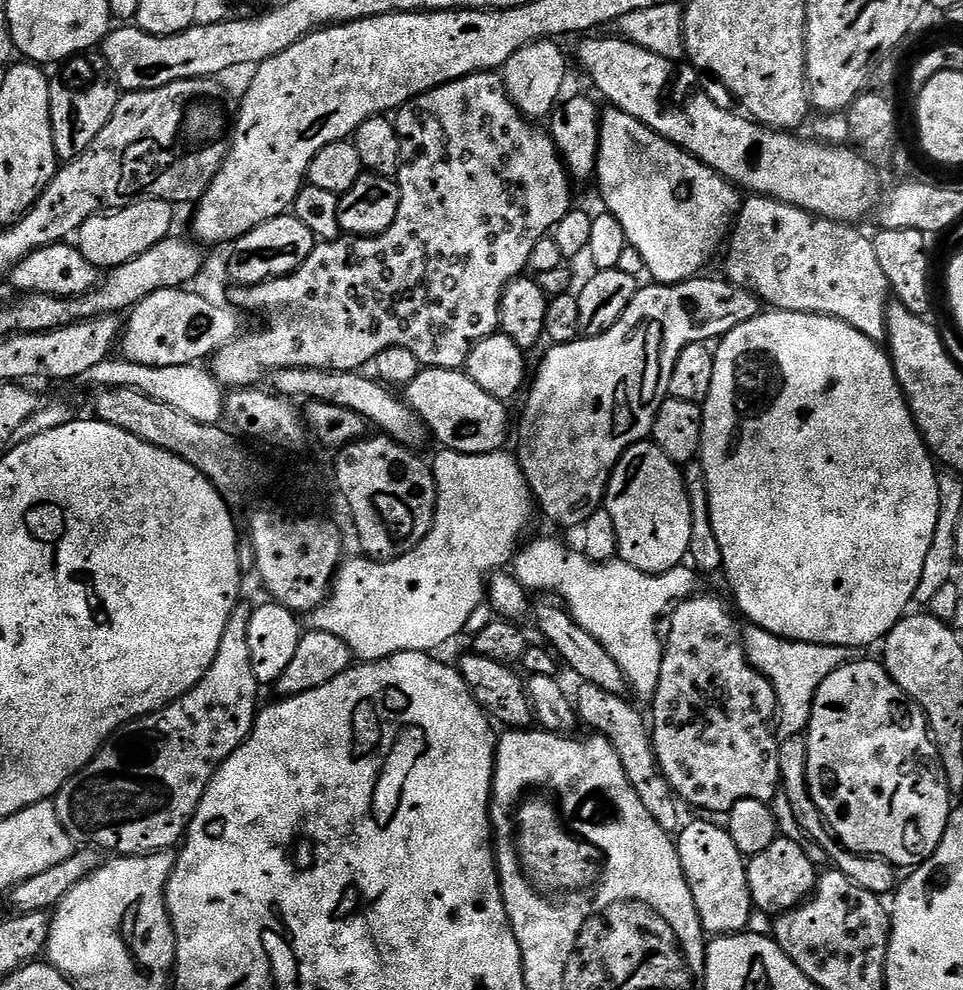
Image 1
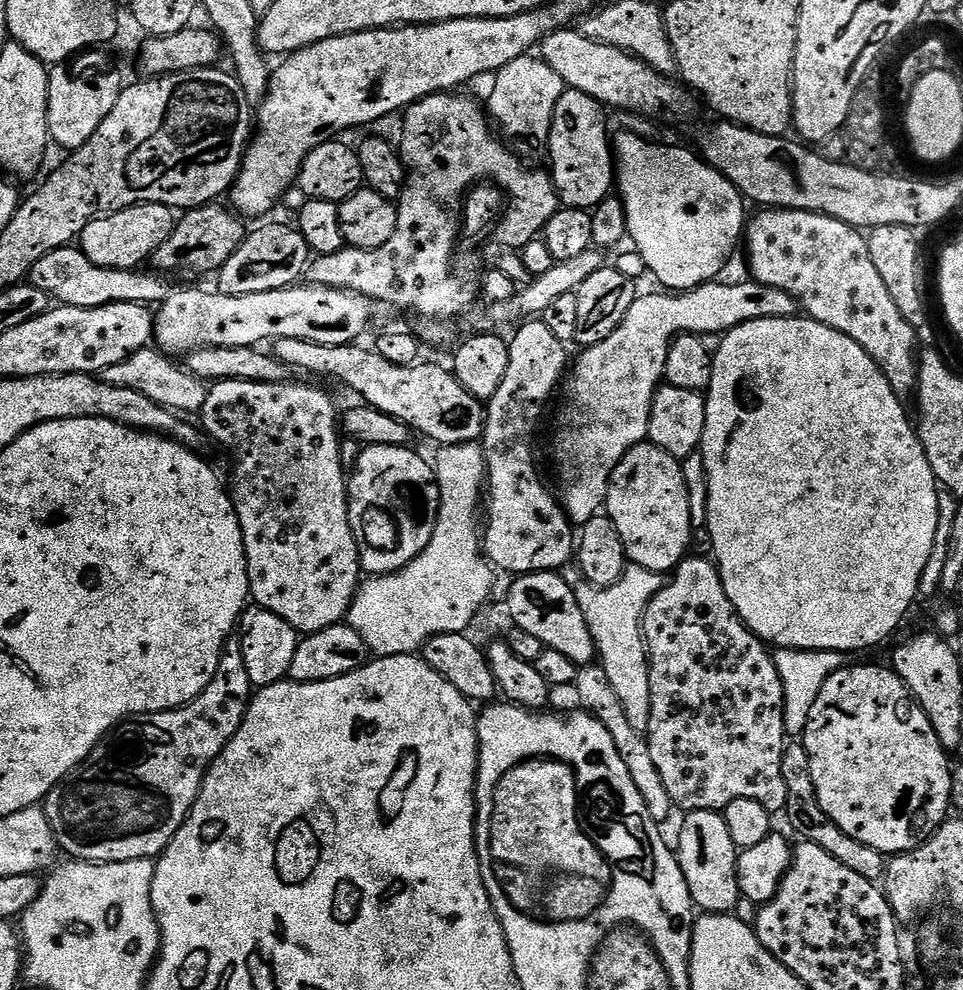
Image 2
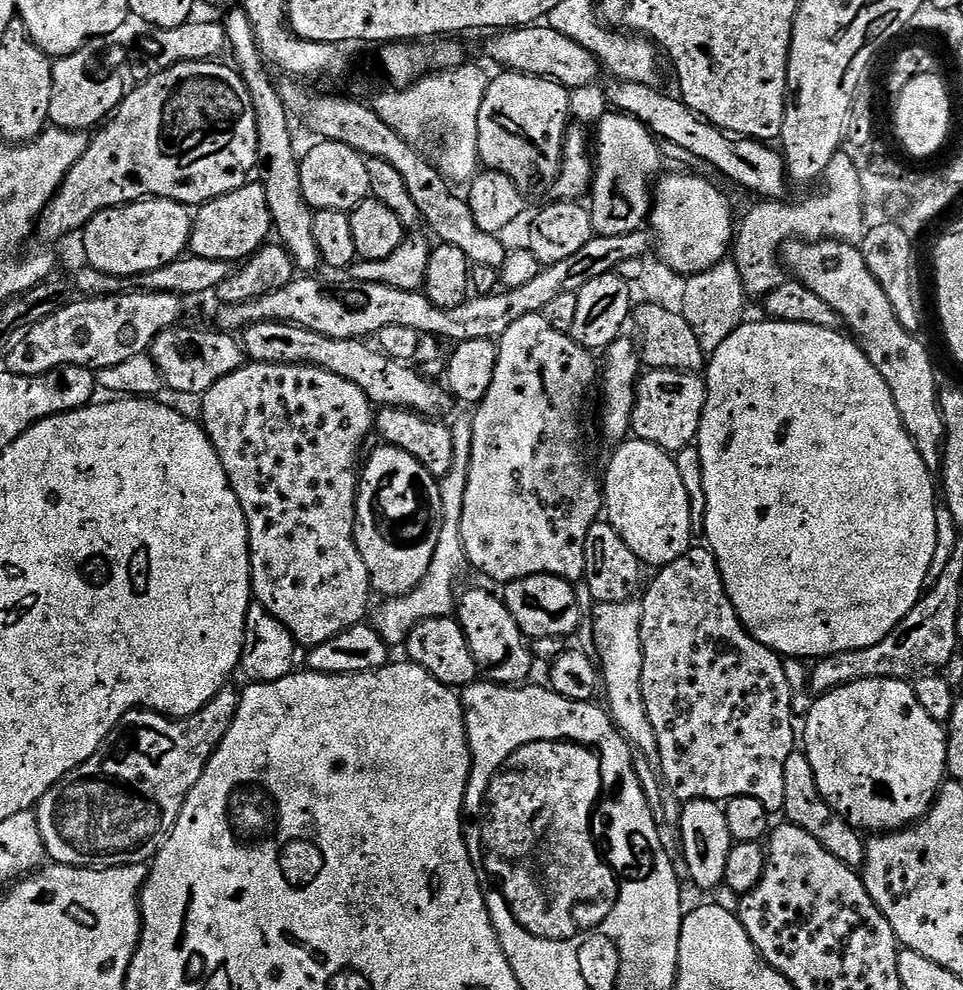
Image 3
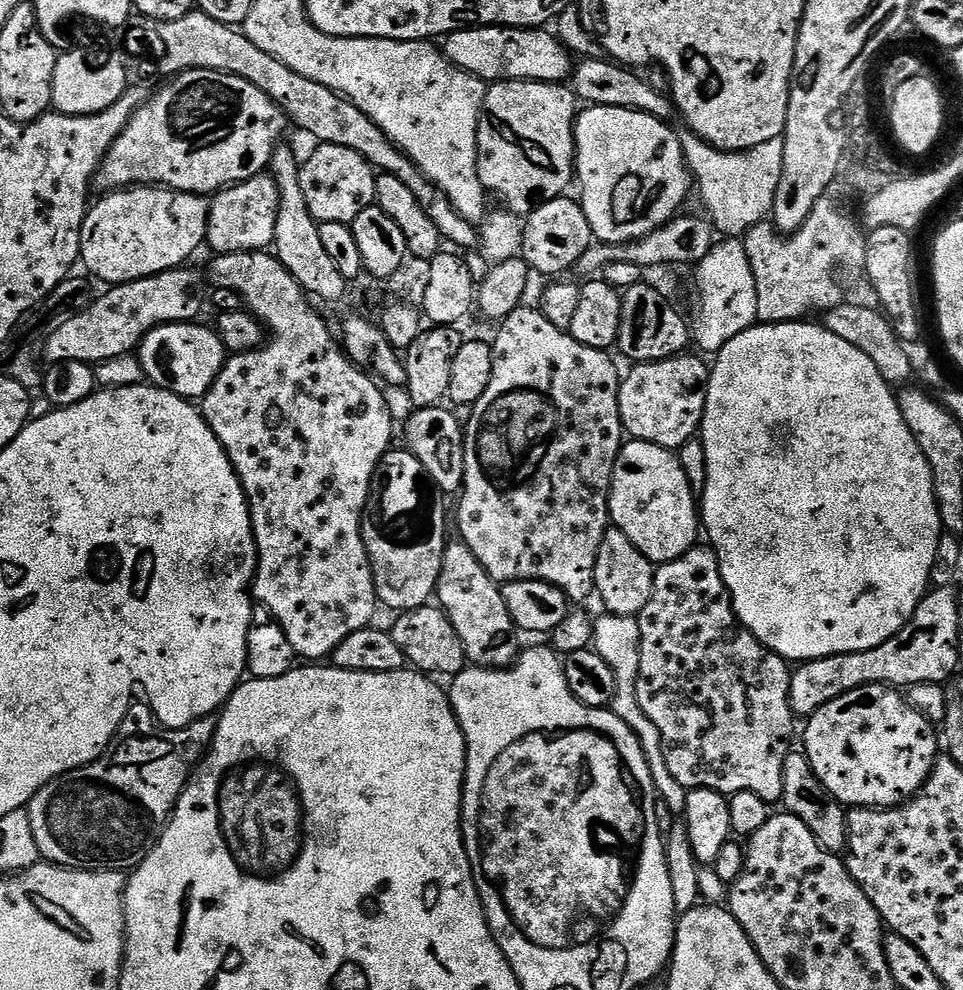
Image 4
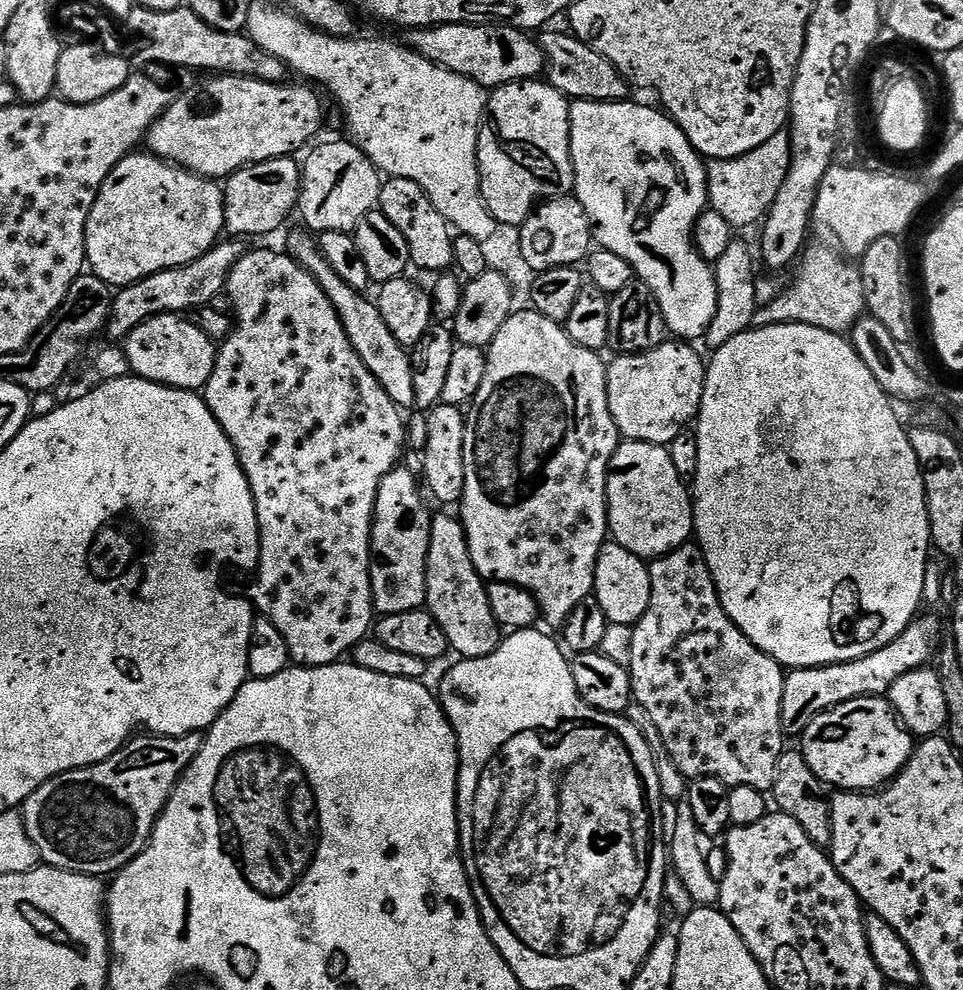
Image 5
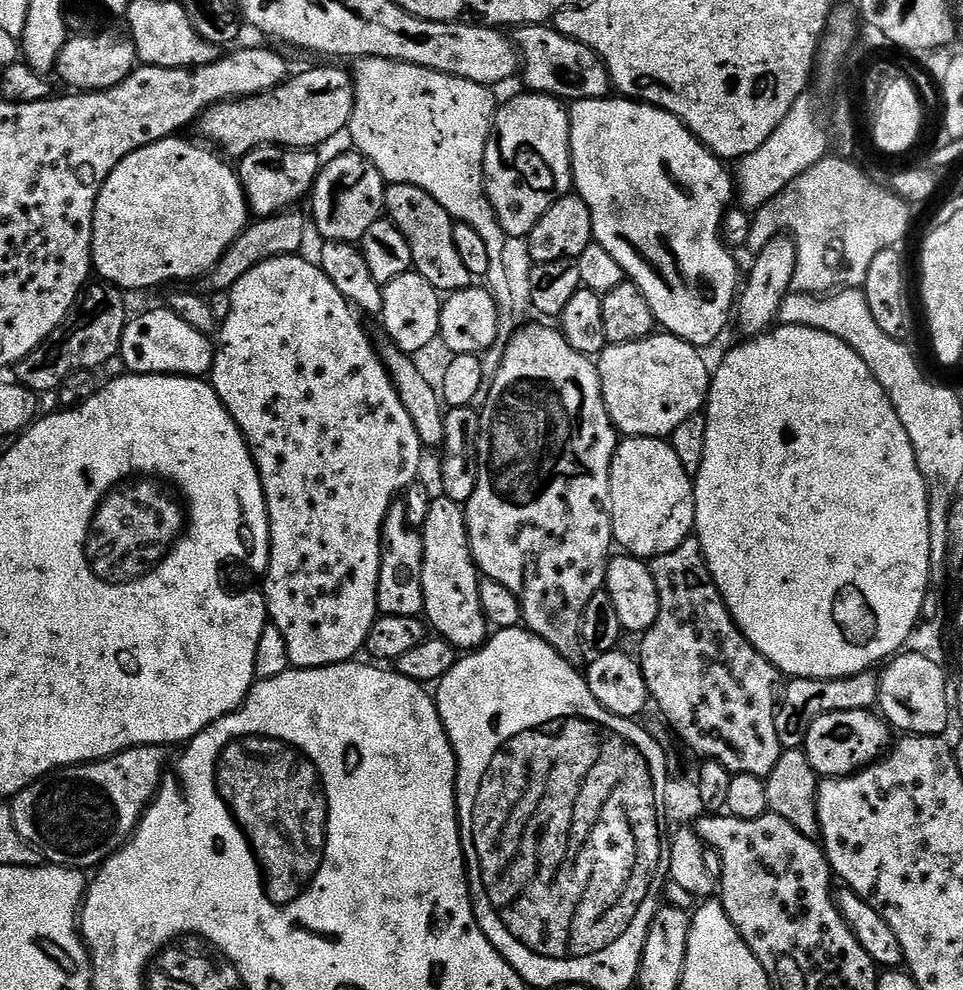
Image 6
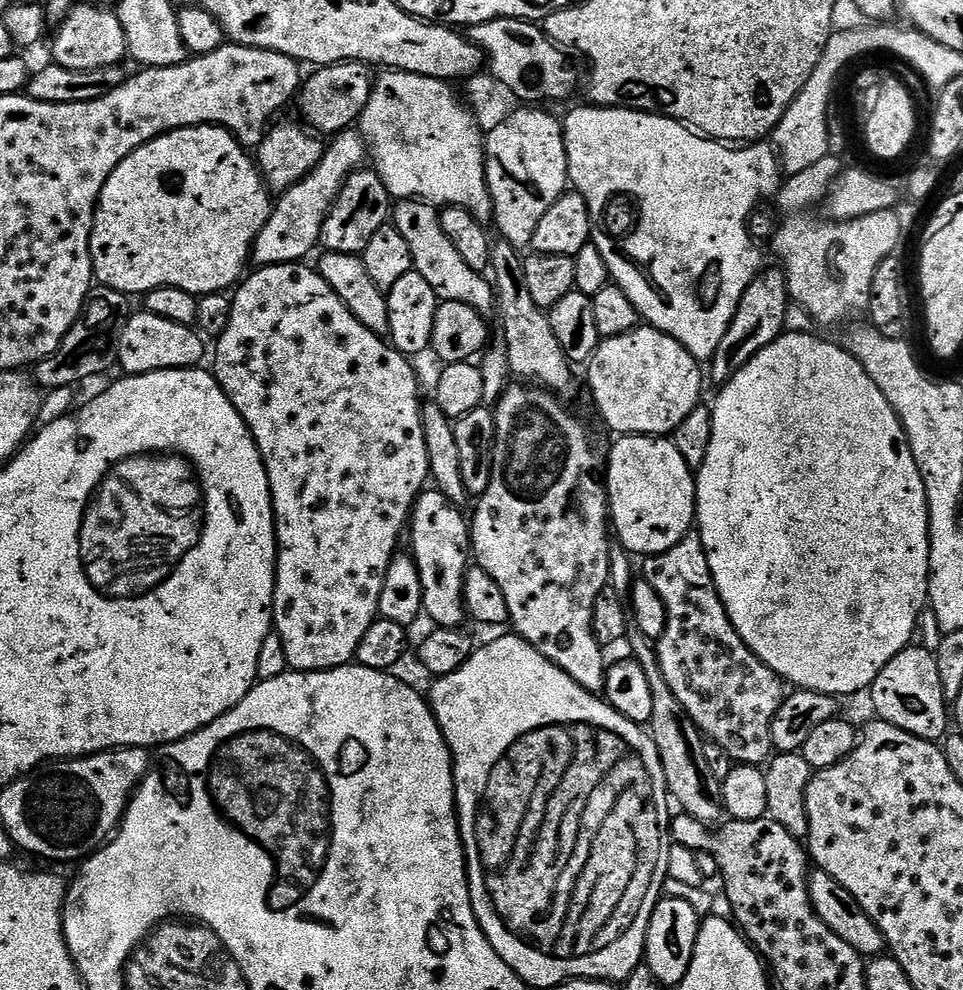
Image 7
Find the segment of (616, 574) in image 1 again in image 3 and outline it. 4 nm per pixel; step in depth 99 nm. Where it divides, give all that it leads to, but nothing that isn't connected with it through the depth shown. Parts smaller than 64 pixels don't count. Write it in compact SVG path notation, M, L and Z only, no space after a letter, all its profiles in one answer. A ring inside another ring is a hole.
M635 599L617 604L596 604L593 614L594 638L597 640L598 650L600 651L600 661L598 666L602 671L602 680L606 685L606 696L608 692L608 705L614 723L619 728L625 740L632 745L637 753L643 755L653 765L659 765L660 751L658 742L654 734L654 726L646 714L646 702L642 698L642 638L640 637L640 609L641 605Z

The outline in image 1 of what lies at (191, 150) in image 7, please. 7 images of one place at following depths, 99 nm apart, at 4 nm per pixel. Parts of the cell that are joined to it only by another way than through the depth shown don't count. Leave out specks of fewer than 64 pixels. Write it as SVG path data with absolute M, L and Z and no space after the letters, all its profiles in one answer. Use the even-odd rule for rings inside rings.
M147 198L137 199L124 208L109 210L99 216L92 216L78 233L78 247L80 253L87 258L98 270L111 270L138 258L138 254L146 254L158 242L169 239L172 228L173 205L166 200L150 200Z

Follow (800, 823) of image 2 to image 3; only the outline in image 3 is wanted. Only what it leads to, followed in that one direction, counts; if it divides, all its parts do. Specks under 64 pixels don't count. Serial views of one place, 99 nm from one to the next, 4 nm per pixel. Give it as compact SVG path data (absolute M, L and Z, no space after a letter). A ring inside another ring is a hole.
M794 750L790 758L786 758L786 770L784 771L785 793L783 815L787 823L806 830L811 837L825 847L838 862L842 862L848 868L863 869L866 858L866 840L857 829L853 828L847 820L841 816L822 798L818 790L818 782L814 778L814 766L810 766L808 756L802 750Z

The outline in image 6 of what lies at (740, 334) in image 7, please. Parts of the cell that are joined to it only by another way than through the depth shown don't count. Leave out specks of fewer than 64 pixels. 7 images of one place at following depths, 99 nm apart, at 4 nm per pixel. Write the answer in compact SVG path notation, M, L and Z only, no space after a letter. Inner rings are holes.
M777 238L771 240L762 250L755 253L752 269L748 272L748 281L743 281L738 292L738 299L734 305L734 324L740 327L741 337L751 338L762 332L767 332L777 323L776 315L782 306L782 302L793 291L792 279L796 269L796 243L791 238Z

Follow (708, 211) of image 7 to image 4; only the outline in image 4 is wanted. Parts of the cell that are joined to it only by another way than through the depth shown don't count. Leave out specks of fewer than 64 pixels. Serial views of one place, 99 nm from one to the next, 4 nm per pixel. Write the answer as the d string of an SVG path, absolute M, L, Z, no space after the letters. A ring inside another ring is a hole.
M588 106L576 117L576 162L574 165L574 176L580 180L580 196L578 202L584 207L586 222L590 222L590 230L593 237L602 244L625 244L631 240L642 238L654 230L663 228L665 224L675 220L684 199L688 196L688 184L690 188L690 173L684 162L682 146L679 145L679 138L675 131L668 129L669 125L663 120L654 118L645 112L635 112L629 108L602 108L599 106Z

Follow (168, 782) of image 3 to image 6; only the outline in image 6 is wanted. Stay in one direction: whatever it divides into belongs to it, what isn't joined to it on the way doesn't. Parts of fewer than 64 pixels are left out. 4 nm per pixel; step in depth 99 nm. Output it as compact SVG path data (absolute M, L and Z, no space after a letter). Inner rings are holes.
M160 746L127 748L106 760L48 773L11 801L12 821L18 834L48 864L95 869L120 851L140 825L144 811L160 791L160 781L164 779L164 752Z

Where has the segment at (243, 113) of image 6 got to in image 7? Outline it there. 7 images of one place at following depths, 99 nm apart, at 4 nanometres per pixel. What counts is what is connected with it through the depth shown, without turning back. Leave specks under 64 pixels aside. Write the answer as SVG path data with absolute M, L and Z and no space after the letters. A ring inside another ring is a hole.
M345 62L320 66L313 72L316 73L309 80L307 77L303 81L298 93L300 112L304 115L303 123L320 134L325 134L324 132L339 134L349 131L366 110L366 102L370 102L374 83L373 69L359 62Z

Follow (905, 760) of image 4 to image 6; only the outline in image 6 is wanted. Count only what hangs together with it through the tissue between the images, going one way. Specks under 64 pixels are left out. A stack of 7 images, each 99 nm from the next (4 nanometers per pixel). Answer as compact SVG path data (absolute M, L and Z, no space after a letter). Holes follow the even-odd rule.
M875 711L831 712L809 726L802 751L810 758L810 766L814 766L817 777L851 776L869 764L877 763L889 751L888 732L889 725Z

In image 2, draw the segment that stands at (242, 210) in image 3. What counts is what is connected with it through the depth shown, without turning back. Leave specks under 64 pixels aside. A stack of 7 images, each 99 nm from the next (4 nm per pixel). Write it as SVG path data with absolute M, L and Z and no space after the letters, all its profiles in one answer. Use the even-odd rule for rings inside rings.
M219 203L204 204L201 208L190 208L175 221L170 238L154 253L151 263L161 273L168 274L171 268L180 272L215 273L238 250L246 235L245 221L231 207L219 208Z

